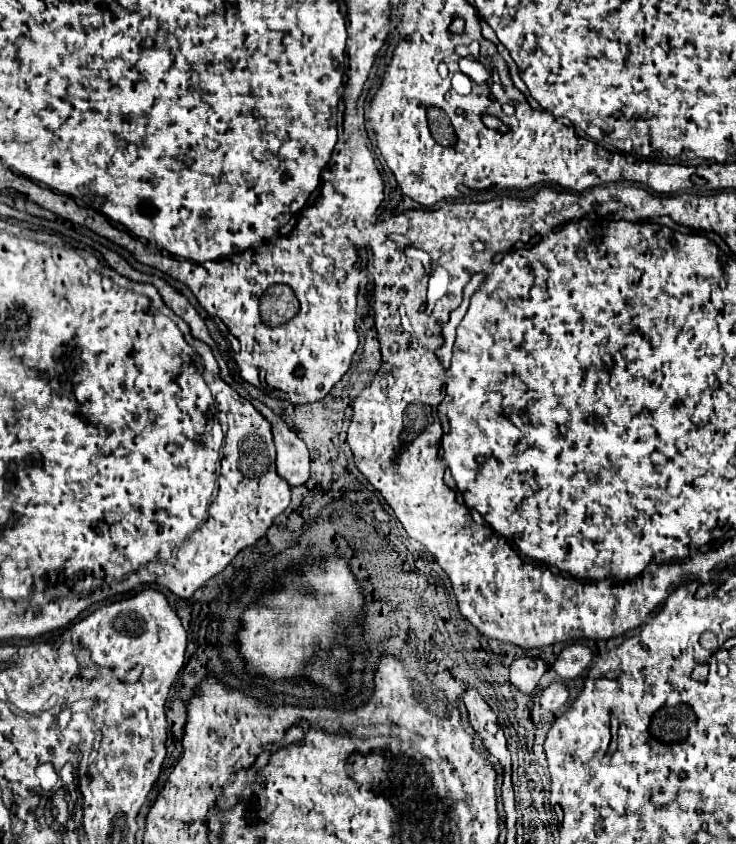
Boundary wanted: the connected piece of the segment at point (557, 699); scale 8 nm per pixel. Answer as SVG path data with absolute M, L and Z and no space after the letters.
M550 683L540 697L540 705L546 711L556 713L558 709L564 707L564 703L568 701L568 689L564 687L564 683Z

